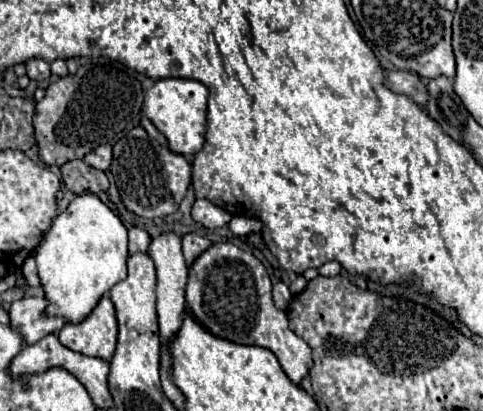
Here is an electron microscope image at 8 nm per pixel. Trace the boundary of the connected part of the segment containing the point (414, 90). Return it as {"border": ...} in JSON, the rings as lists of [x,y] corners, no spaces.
{"border":[[[394,70],[394,72],[388,72],[388,78],[386,78],[386,84],[388,88],[392,88],[394,92],[402,92],[406,96],[410,96],[414,102],[426,106],[428,102],[428,90],[426,90],[426,84],[420,80],[418,74],[414,72],[402,72],[402,70]]]}

